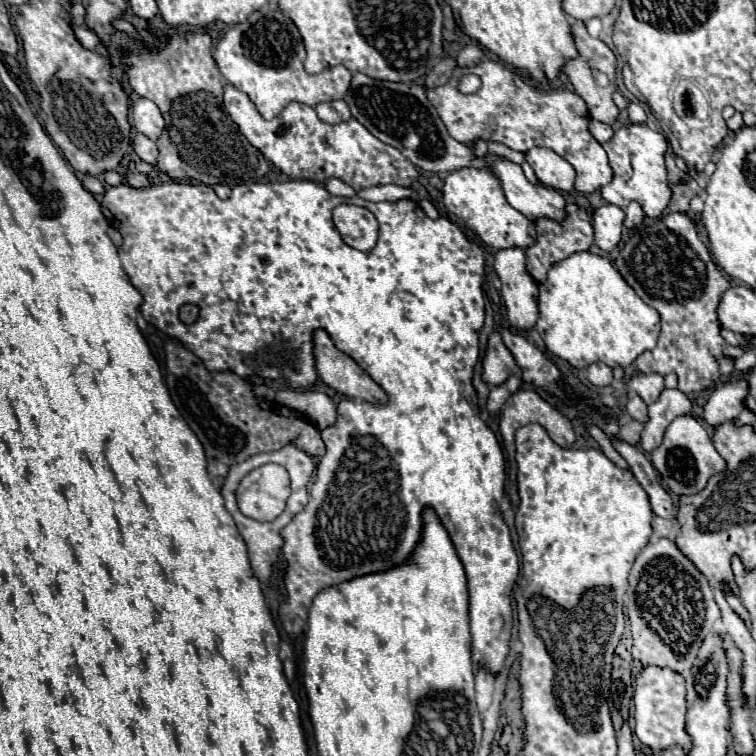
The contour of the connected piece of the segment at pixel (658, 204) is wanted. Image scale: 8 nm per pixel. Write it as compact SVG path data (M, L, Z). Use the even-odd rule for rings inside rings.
M625 125L615 131L615 135L603 143L603 149L609 155L609 165L613 169L613 179L609 185L601 187L601 195L607 203L613 203L625 209L631 201L637 201L647 217L659 217L671 201L671 191L667 187L667 169L665 169L665 151L667 139L661 131L655 131L647 125Z

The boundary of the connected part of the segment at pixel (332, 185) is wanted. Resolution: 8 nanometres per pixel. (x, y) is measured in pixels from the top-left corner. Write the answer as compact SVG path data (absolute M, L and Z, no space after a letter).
M327 179L327 181L323 181L323 187L331 195L341 195L341 197L353 197L355 195L355 189L351 189L347 183L343 183L339 179Z

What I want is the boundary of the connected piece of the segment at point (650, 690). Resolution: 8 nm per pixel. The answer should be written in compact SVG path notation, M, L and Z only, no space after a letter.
M645 667L637 675L635 689L635 733L645 747L661 751L669 745L681 745L689 751L689 735L685 731L685 679L673 675L667 667Z

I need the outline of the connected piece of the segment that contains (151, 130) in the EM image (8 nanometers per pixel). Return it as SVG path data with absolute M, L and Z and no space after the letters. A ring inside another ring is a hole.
M137 99L133 105L135 109L131 109L131 117L133 117L135 129L155 141L165 127L159 107L149 99Z

